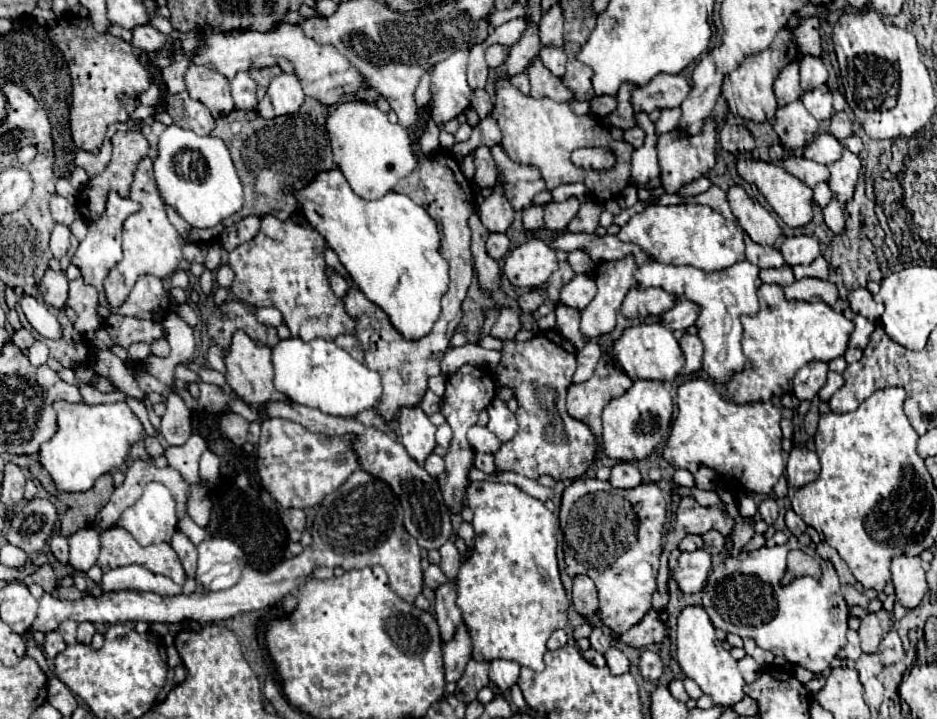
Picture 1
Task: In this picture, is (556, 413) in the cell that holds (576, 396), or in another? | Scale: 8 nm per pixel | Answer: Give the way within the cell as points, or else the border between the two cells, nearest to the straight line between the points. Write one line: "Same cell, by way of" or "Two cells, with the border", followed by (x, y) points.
Two cells, with the border (572, 382), (566, 396), (567, 413), (573, 419), (578, 419), (589, 426), (591, 433), (594, 435), (595, 445), (599, 453)

